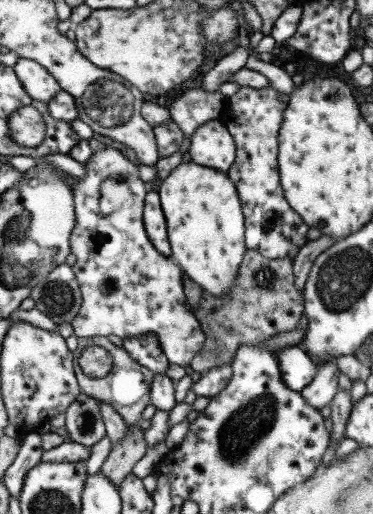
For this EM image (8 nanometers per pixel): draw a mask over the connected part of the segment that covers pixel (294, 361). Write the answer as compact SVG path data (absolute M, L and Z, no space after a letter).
M299 344L287 349L279 349L278 353L275 353L275 360L283 382L292 391L300 392L306 387L317 370Z

